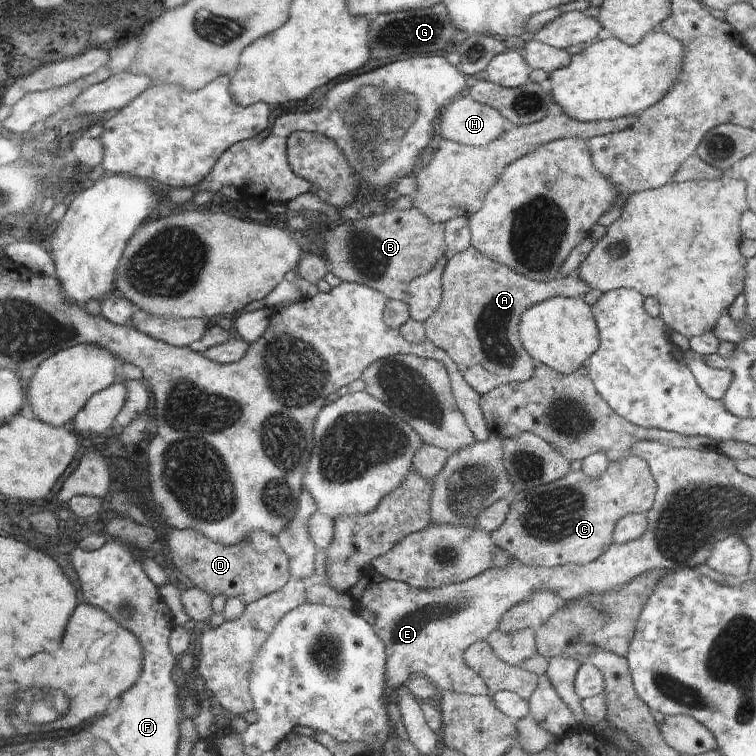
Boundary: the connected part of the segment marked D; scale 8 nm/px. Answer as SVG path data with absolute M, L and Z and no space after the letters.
M166 527L165 544L174 566L211 598L224 595L239 598L245 605L280 590L292 578L289 572L289 555L275 536L266 531L254 531L245 543L223 545L196 529Z

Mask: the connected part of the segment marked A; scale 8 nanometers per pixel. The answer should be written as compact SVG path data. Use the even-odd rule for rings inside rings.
M468 247L456 256L447 259L441 276L442 300L436 311L423 322L425 338L456 363L463 379L480 395L488 395L496 387L510 383L526 382L536 370L536 362L529 355L520 337L521 316L528 308L552 297L578 297L591 291L591 288L577 274L560 277L551 281L533 281L514 272L506 265L490 260L477 248Z

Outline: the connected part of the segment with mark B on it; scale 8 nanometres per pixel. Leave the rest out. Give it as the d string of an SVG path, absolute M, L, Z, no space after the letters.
M390 209L382 214L366 211L365 217L355 221L336 223L326 232L324 253L330 270L341 280L364 285L384 294L389 299L407 303L408 286L417 276L433 270L440 258L445 258L445 223L431 221L422 211L410 209Z

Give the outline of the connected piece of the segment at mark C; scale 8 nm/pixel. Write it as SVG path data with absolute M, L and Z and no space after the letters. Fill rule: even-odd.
M630 455L610 461L606 472L597 479L581 470L570 471L565 477L532 491L512 494L508 518L489 535L498 548L528 566L592 563L614 543L613 530L618 521L632 513L648 514L656 500L656 492L656 478L648 461Z

